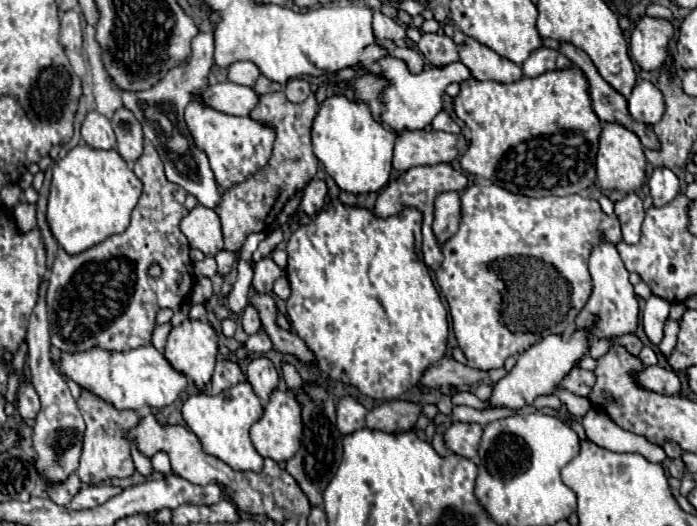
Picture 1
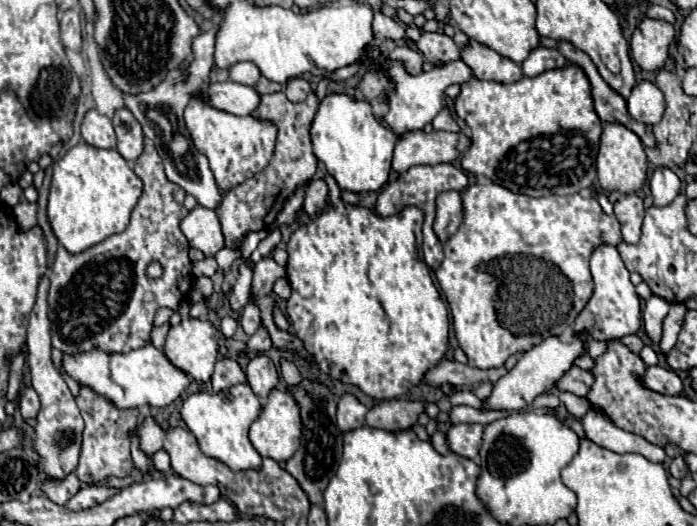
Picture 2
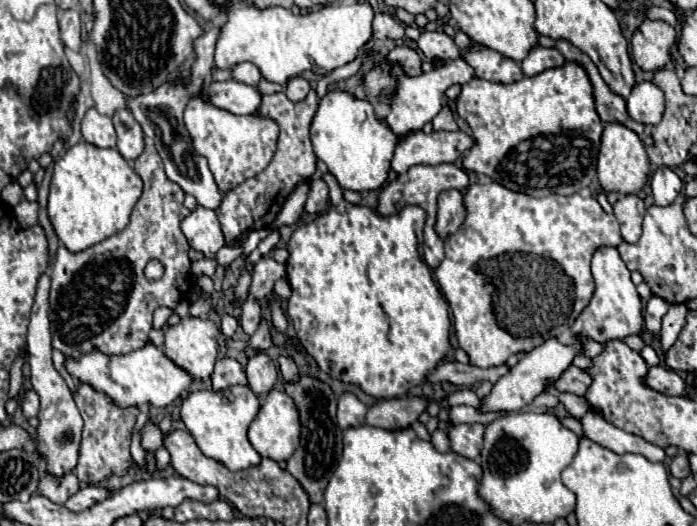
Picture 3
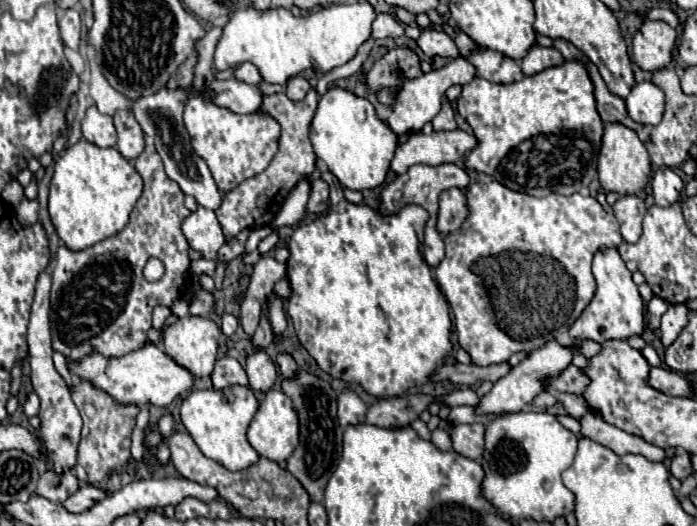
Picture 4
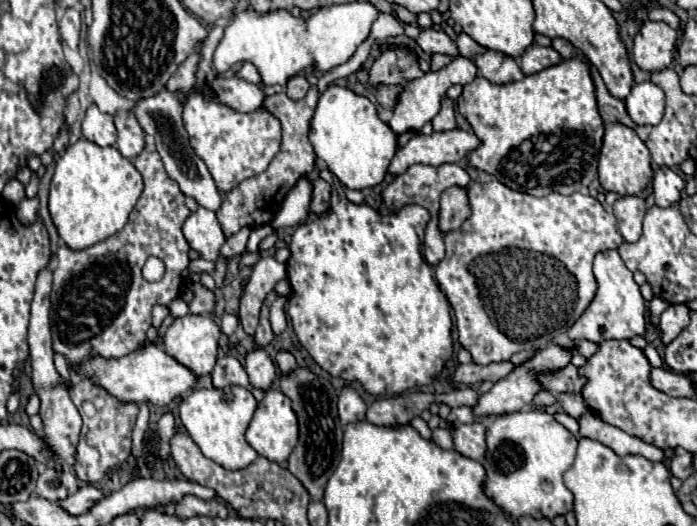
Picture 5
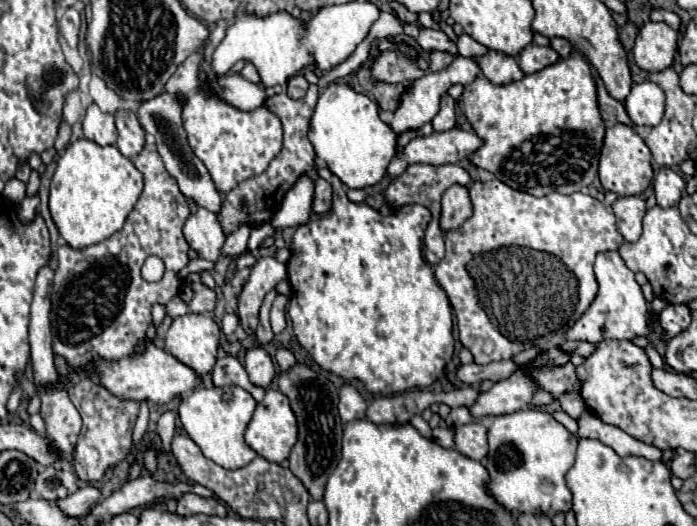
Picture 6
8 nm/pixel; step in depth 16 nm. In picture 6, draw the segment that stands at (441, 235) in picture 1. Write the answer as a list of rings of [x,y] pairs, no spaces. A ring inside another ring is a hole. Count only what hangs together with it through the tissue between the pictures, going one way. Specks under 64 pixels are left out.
[[[452,186],[442,194],[442,212],[440,212],[440,228],[444,232],[456,230],[462,222],[472,214],[472,204],[468,200],[466,186]]]

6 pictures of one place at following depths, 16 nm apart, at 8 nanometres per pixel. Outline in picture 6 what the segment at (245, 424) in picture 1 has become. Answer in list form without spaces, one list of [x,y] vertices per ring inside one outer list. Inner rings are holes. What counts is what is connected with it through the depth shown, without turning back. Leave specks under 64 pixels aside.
[[[232,386],[226,390],[224,388],[196,388],[194,392],[182,398],[178,416],[184,430],[200,446],[206,458],[214,460],[216,464],[228,470],[238,470],[238,468],[248,466],[258,456],[244,440],[244,432],[246,432],[248,422],[252,420],[254,410],[256,410],[254,396],[240,386]]]

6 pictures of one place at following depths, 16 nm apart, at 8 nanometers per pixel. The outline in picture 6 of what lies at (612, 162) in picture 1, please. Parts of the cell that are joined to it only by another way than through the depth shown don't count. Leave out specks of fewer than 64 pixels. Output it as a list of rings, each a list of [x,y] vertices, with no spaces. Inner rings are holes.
[[[614,124],[606,126],[606,136],[604,136],[604,146],[600,152],[600,182],[604,190],[616,192],[618,196],[636,196],[648,188],[652,182],[652,156],[644,140],[638,136],[636,128],[628,128],[624,124]]]

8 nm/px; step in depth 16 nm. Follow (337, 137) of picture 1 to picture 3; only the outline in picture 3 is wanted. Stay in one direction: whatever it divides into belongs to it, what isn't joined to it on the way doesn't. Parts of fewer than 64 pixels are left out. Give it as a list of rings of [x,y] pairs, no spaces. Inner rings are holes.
[[[328,92],[320,100],[318,112],[312,120],[310,138],[314,154],[328,166],[328,172],[338,180],[342,190],[378,190],[388,180],[398,136],[374,116],[368,100],[358,100],[346,92]]]

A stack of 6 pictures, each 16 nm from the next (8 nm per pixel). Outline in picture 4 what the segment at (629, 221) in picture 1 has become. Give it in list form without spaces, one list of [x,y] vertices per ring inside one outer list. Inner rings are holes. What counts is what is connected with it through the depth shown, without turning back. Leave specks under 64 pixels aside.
[[[630,194],[630,196],[620,196],[618,202],[612,206],[614,216],[618,218],[620,224],[620,234],[626,242],[636,242],[642,234],[642,218],[646,212],[644,200]]]

